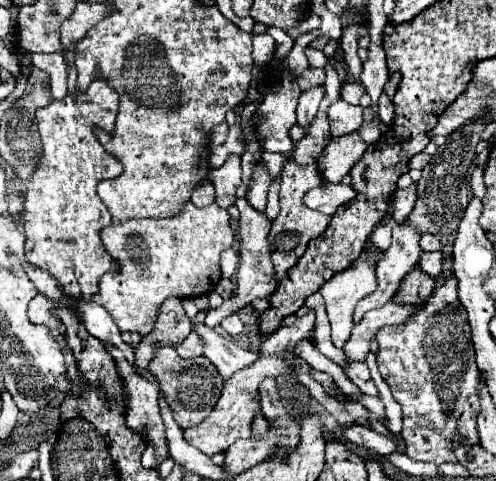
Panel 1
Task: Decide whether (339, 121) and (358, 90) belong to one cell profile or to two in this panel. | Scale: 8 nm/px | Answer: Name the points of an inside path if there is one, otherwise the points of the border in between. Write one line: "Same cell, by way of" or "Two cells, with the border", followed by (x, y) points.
Two cells, with the border (341, 99), (353, 105), (359, 105)

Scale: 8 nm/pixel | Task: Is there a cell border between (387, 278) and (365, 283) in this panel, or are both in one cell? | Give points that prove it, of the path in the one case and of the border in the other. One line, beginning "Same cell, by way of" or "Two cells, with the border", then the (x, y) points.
Two cells, with the border (355, 323), (353, 315), (358, 302), (378, 289), (377, 261)

